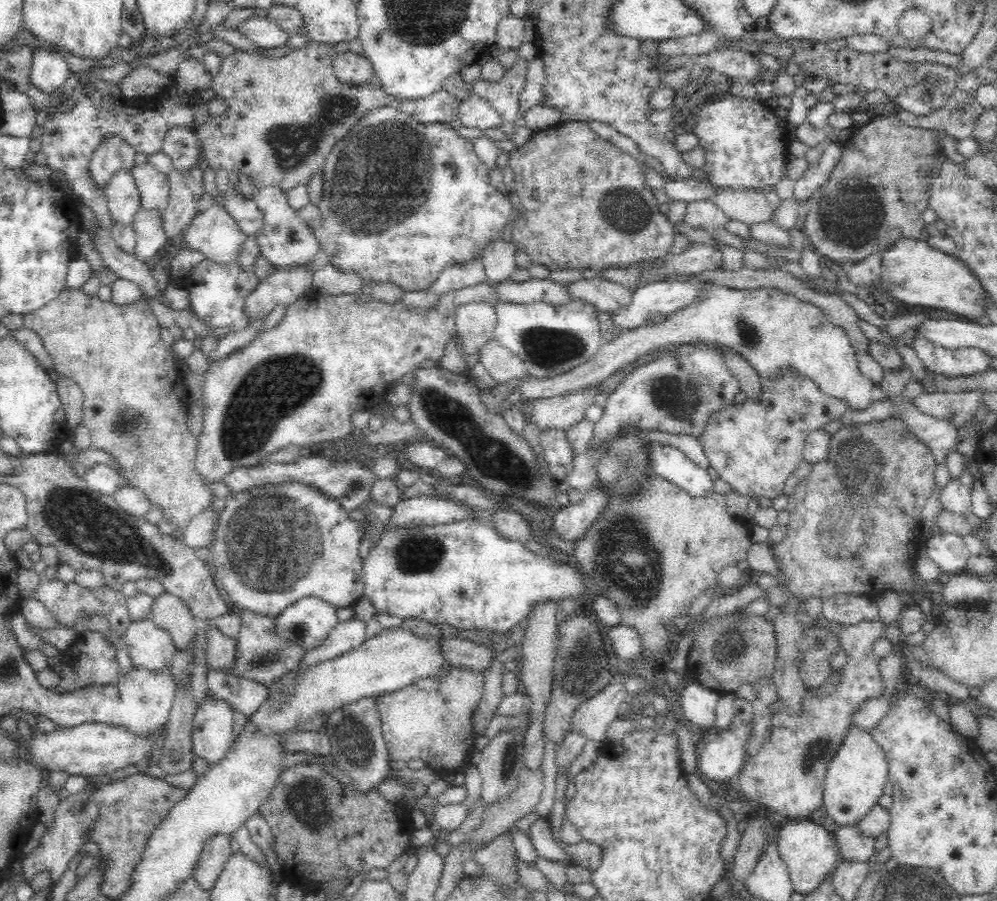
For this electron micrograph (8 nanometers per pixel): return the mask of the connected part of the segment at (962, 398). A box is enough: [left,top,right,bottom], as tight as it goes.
[914,391,980,430]

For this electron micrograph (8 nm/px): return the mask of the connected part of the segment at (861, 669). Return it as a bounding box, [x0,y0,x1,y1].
[734,621,898,819]

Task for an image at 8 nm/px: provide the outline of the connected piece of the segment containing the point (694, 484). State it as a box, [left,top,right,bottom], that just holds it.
[652,442,714,498]

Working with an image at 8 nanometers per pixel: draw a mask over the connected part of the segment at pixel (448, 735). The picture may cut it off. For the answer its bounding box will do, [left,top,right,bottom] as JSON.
[377,667,484,776]

